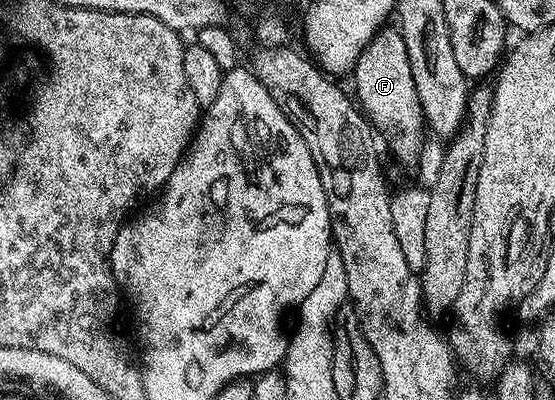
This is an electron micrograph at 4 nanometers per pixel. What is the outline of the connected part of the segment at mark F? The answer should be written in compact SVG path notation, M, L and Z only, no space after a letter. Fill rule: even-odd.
M397 27L379 29L376 36L368 43L368 47L364 47L360 59L354 65L353 77L352 93L366 120L381 132L382 129L386 132L392 156L399 157L406 165L412 164L422 153L424 122L402 30Z

